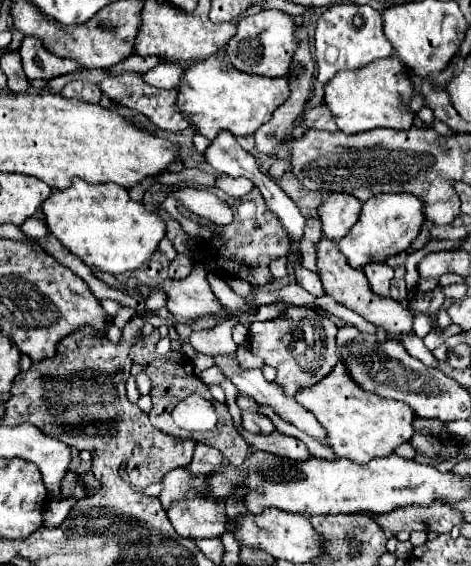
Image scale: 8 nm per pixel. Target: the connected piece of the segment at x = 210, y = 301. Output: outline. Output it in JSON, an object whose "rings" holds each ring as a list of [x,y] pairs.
{"rings":[[[197,264],[185,280],[167,280],[161,288],[169,296],[167,310],[183,322],[203,314],[221,312],[221,302],[205,282],[205,268],[201,264]]]}

